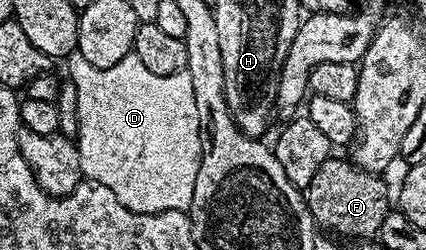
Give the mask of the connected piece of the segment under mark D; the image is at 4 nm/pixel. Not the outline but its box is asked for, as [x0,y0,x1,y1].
[68,51,202,214]

